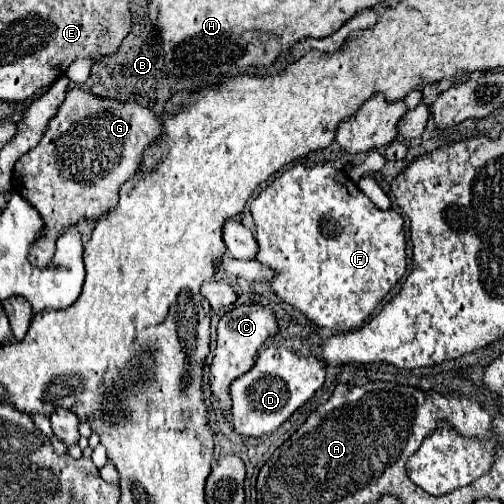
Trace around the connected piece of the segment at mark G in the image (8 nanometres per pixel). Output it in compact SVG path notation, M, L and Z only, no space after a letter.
M73 88L67 92L57 116L51 120L43 140L21 156L13 168L13 186L17 194L21 194L43 218L43 234L31 244L27 260L39 268L45 268L55 253L55 240L59 238L61 230L69 224L77 224L79 220L97 220L117 204L117 192L123 182L127 182L141 166L143 150L153 144L159 136L161 124L157 122L155 114L137 104L137 102L123 102L113 98L101 98L93 92Z

